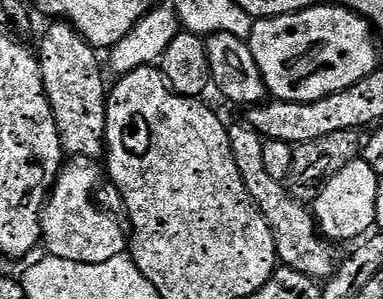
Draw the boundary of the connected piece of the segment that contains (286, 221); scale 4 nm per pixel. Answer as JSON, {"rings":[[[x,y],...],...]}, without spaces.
{"rings":[[[248,124],[240,125],[228,127],[231,156],[235,156],[235,168],[239,168],[239,176],[243,176],[243,184],[252,196],[257,211],[265,217],[271,228],[280,265],[295,272],[303,272],[309,278],[332,278],[339,262],[338,255],[333,255],[334,243],[319,233],[310,207],[304,201],[294,198],[280,181],[272,179],[267,174],[263,164],[264,141],[261,135],[253,131]]]}

